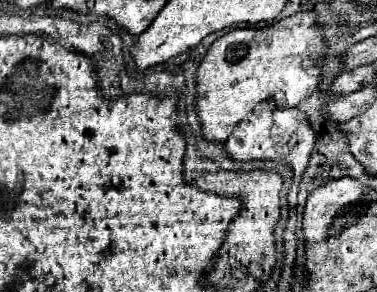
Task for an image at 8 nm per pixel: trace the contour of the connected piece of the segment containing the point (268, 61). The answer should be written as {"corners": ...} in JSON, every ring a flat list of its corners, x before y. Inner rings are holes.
{"corners":[[301,10,293,16,277,20,265,28,231,28,227,34,217,38,197,70,197,116,205,138,225,142,233,132,235,124,243,120,261,102,275,100,281,108,295,108,307,100,323,80,323,60,329,46,323,36,323,26,317,22,315,10]]}

